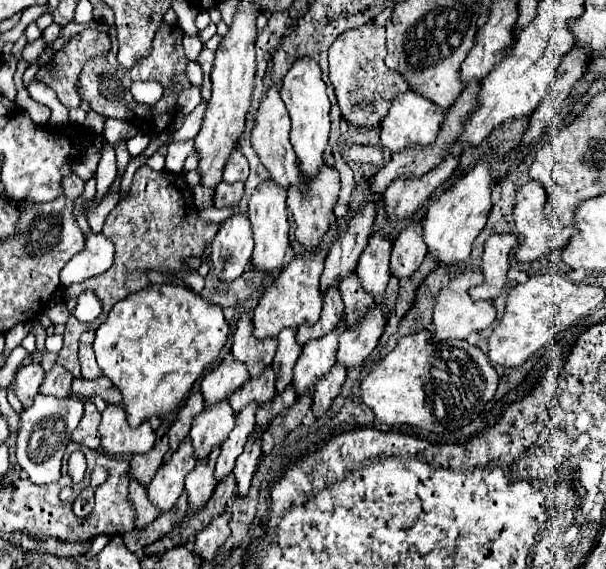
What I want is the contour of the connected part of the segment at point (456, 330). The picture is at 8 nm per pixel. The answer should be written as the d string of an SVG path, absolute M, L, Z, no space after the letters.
M465 270L457 274L453 280L449 280L447 286L441 288L441 292L435 296L433 306L433 338L432 340L447 340L447 338L467 338L471 332L481 332L483 328L491 326L495 322L495 308L487 300L471 300L467 290L471 286L481 284L483 276L479 270L471 272Z

